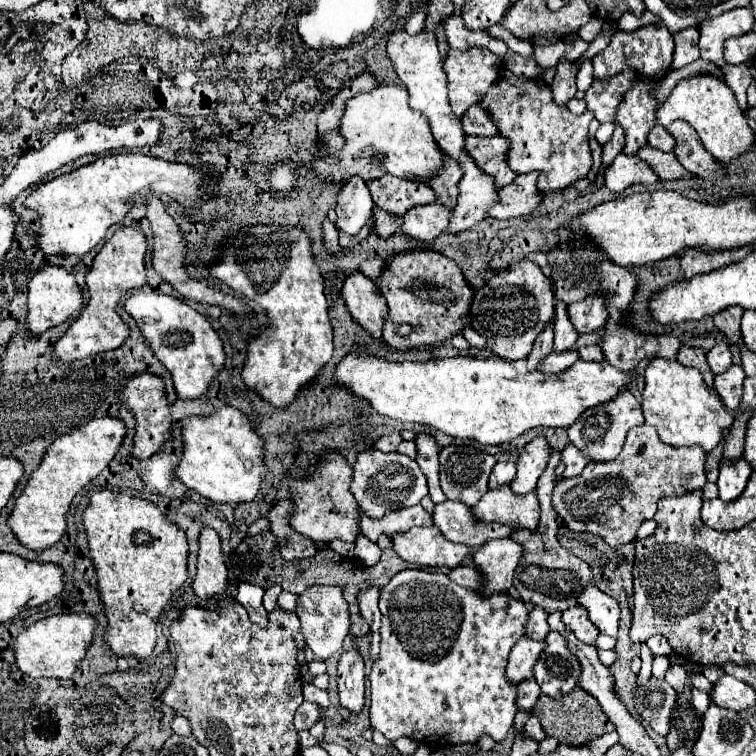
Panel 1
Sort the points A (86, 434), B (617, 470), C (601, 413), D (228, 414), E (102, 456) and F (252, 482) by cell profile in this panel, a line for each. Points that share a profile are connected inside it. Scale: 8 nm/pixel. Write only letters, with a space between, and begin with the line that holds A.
A E
B
C
D F

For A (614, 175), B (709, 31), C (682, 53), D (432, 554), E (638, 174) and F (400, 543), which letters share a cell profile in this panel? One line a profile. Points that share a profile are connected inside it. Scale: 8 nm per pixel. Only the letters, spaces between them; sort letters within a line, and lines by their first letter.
A E
B
C
D F

